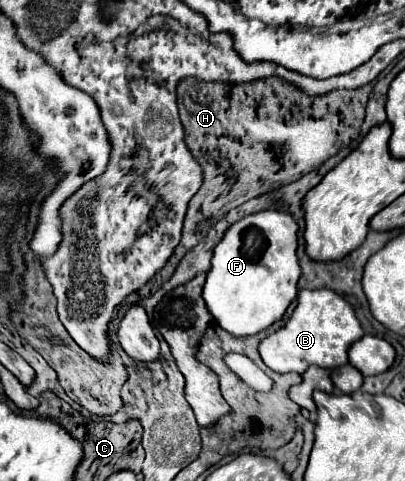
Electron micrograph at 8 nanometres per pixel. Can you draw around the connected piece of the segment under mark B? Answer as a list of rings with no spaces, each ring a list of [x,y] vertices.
[[[300,290],[298,306],[284,328],[266,336],[260,342],[260,356],[264,364],[274,372],[298,372],[302,374],[308,366],[338,368],[348,364],[348,348],[364,336],[362,324],[354,308],[334,290]]]

